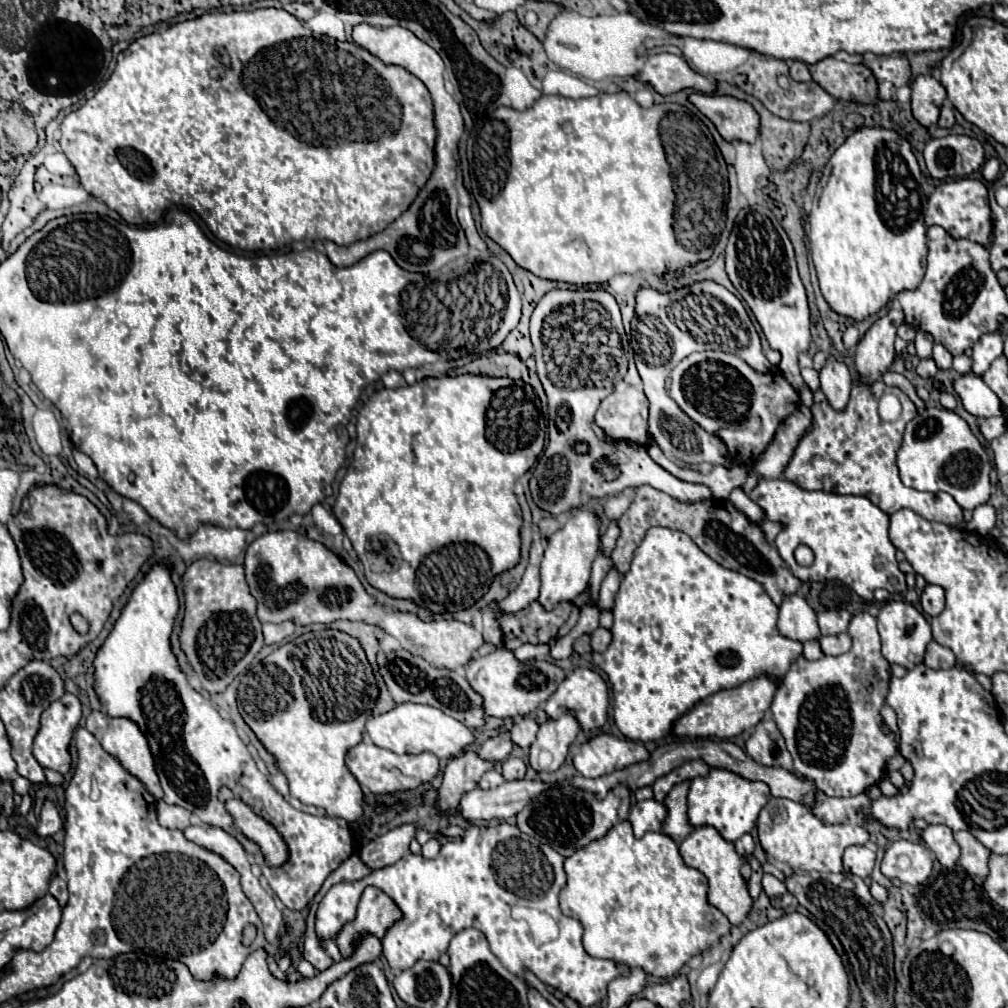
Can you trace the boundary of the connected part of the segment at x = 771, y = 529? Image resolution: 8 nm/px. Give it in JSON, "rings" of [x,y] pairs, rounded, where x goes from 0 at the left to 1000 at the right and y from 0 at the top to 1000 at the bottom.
{"rings":[[[755,515],[755,517],[753,517],[753,523],[755,523],[755,527],[759,529],[759,535],[761,535],[763,539],[767,539],[769,533],[771,533],[771,529],[775,527],[773,519],[767,519],[767,517],[763,517],[763,515]]]}

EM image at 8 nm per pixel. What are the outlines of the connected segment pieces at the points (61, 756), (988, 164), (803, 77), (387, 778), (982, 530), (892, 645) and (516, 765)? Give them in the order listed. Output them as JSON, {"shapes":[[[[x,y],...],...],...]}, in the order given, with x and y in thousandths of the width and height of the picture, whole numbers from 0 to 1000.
{"shapes":[[[[64,688],[53,695],[41,709],[41,721],[33,737],[33,749],[41,761],[66,767],[70,763],[68,735],[80,713],[80,697],[74,689]]],[[[983,156],[975,164],[975,176],[977,176],[977,180],[987,180],[989,174],[991,174],[991,160],[987,156]]],[[[787,61],[785,63],[785,76],[789,80],[805,80],[805,72],[803,72],[803,64],[797,61]]],[[[358,735],[356,739],[348,741],[344,745],[342,757],[344,757],[346,765],[352,769],[352,773],[356,775],[356,779],[364,781],[372,789],[412,783],[418,777],[430,775],[430,771],[436,765],[436,753],[426,745],[420,745],[414,749],[394,749],[390,745],[384,745],[384,743],[370,739],[368,735]]],[[[981,499],[971,501],[965,507],[965,515],[959,521],[959,525],[963,529],[973,531],[973,533],[977,533],[979,529],[983,529],[987,523],[989,523],[989,505],[985,501],[981,501]]],[[[884,596],[884,598],[876,600],[874,608],[870,612],[870,624],[872,624],[874,640],[876,640],[874,648],[882,658],[892,658],[892,660],[904,664],[916,656],[920,638],[924,636],[924,620],[916,612],[916,608],[912,608],[904,598]]],[[[505,751],[499,755],[499,771],[503,775],[509,775],[509,773],[521,773],[521,767],[523,767],[523,759],[519,753],[515,751]]]]}

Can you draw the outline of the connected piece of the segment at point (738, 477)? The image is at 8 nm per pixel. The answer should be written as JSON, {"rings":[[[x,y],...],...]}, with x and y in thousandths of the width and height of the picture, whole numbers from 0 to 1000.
{"rings":[[[650,438],[642,441],[642,447],[650,459],[654,459],[658,465],[666,467],[670,473],[705,483],[709,495],[721,495],[729,483],[737,483],[743,473],[743,467],[745,467],[743,463],[735,463],[735,461],[725,461],[725,463],[709,461],[703,469],[695,469],[695,467],[682,465],[682,463],[678,465],[672,459],[668,459],[666,455],[662,455]]]}

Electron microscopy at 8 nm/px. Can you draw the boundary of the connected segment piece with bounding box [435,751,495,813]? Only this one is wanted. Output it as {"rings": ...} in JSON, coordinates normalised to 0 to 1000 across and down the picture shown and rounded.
{"rings":[[[459,745],[445,753],[439,767],[439,779],[436,781],[436,795],[432,801],[441,807],[451,807],[451,801],[459,787],[473,781],[477,769],[491,763],[491,755],[477,753],[471,745]]]}

